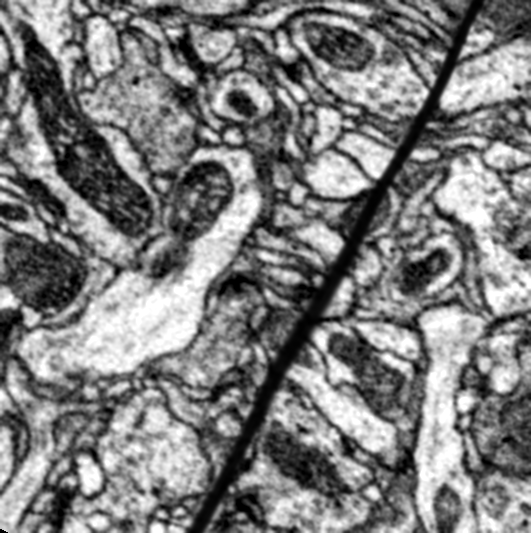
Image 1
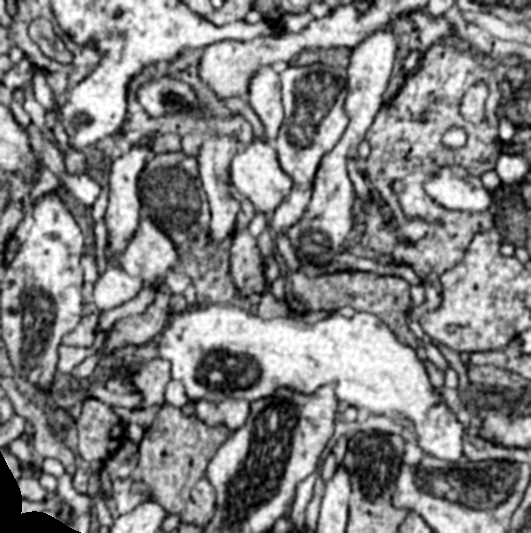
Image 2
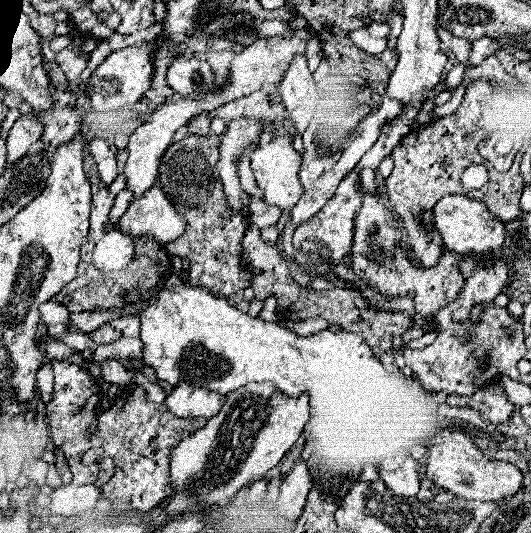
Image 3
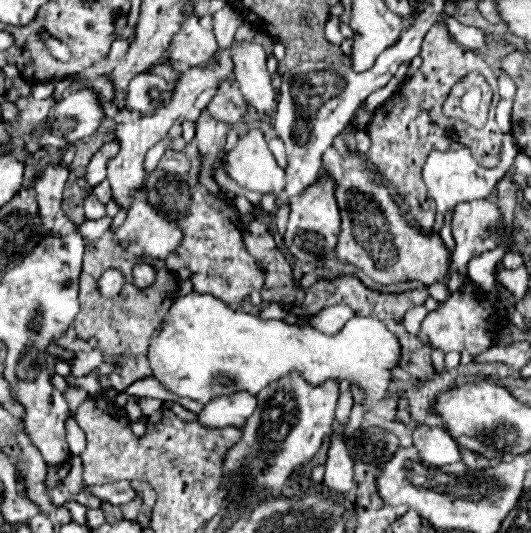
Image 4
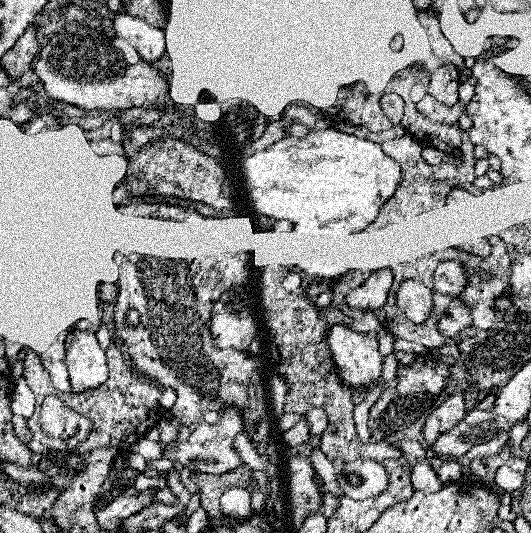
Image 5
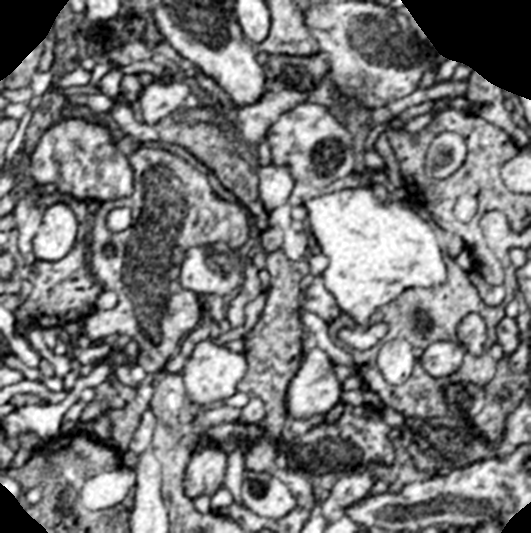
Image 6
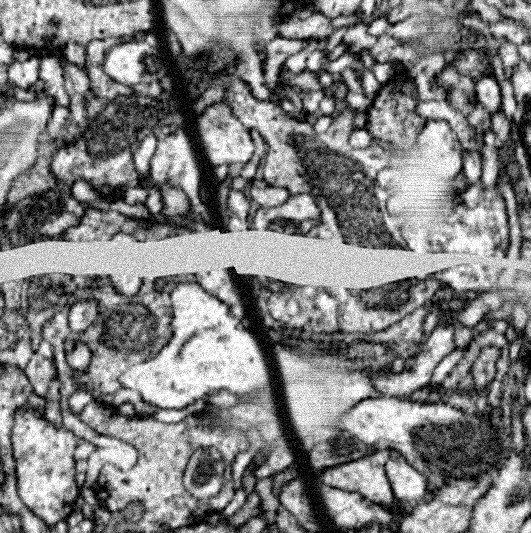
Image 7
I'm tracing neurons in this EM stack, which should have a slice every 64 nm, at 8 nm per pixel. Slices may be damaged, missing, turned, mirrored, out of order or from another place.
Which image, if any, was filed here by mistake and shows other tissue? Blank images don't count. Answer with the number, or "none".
none

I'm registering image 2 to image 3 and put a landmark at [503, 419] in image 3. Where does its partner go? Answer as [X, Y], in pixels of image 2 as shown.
[529, 367]

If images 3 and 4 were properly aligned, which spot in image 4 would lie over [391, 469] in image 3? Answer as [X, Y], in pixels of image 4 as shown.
[429, 439]

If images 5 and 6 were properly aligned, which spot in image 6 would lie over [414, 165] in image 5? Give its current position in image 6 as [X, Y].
[450, 274]

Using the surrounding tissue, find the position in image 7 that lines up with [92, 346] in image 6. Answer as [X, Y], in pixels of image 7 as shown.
[340, 95]

